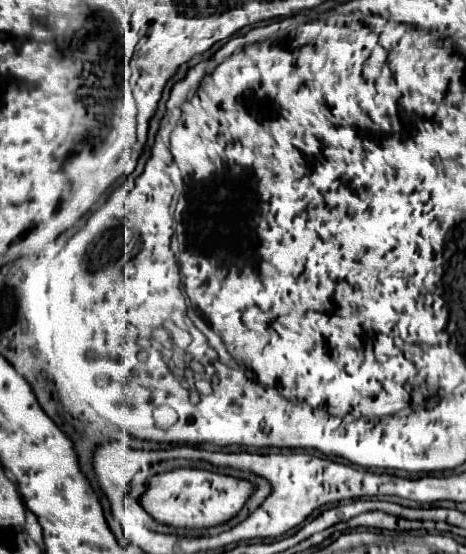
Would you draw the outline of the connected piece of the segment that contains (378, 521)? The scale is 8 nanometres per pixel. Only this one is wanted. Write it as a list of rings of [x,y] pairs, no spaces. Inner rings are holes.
[[[365,512],[359,514],[347,522],[341,522],[335,526],[335,530],[349,530],[349,528],[357,528],[357,526],[365,526],[365,528],[381,528],[381,530],[395,530],[397,528],[397,518],[389,516],[385,512]]]

